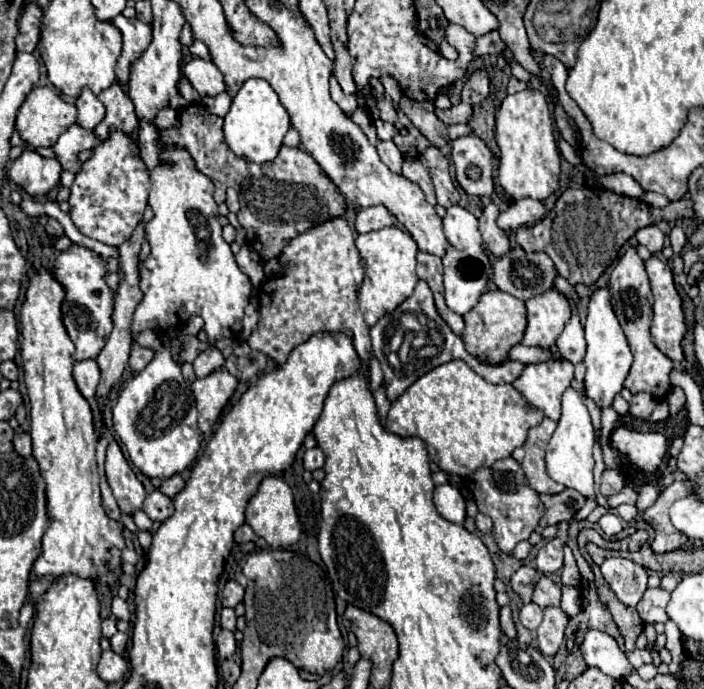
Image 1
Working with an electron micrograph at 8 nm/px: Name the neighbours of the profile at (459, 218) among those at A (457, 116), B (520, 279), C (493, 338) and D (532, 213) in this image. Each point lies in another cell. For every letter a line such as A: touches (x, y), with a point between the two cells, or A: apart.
A: apart
B: touches (492, 271)
C: touches (477, 302)
D: apart

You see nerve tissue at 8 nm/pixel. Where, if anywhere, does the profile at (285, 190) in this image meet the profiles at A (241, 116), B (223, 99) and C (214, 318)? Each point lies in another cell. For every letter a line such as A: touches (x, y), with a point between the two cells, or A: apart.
A: touches (241, 156)
B: touches (211, 112)
C: touches (194, 164)

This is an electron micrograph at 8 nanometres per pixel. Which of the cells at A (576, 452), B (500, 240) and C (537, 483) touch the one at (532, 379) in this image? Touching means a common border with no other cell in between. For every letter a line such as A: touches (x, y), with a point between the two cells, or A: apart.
A: touches (561, 402)
B: apart
C: touches (551, 418)

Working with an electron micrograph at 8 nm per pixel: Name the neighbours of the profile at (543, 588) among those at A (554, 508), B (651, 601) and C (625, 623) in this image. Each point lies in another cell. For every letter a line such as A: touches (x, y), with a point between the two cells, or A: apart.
A: apart
B: apart
C: apart

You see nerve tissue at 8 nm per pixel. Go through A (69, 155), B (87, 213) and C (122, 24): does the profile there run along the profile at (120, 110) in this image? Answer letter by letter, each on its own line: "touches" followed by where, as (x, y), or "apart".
A: touches (97, 136)
B: touches (124, 134)
C: touches (120, 84)

